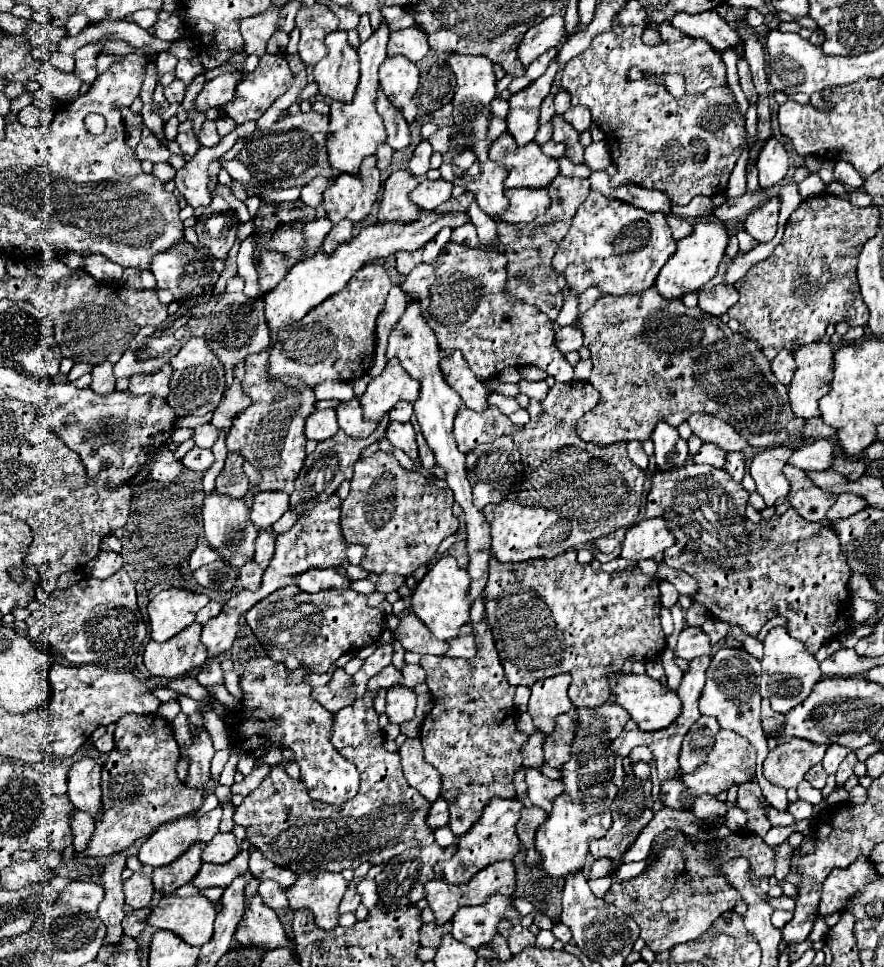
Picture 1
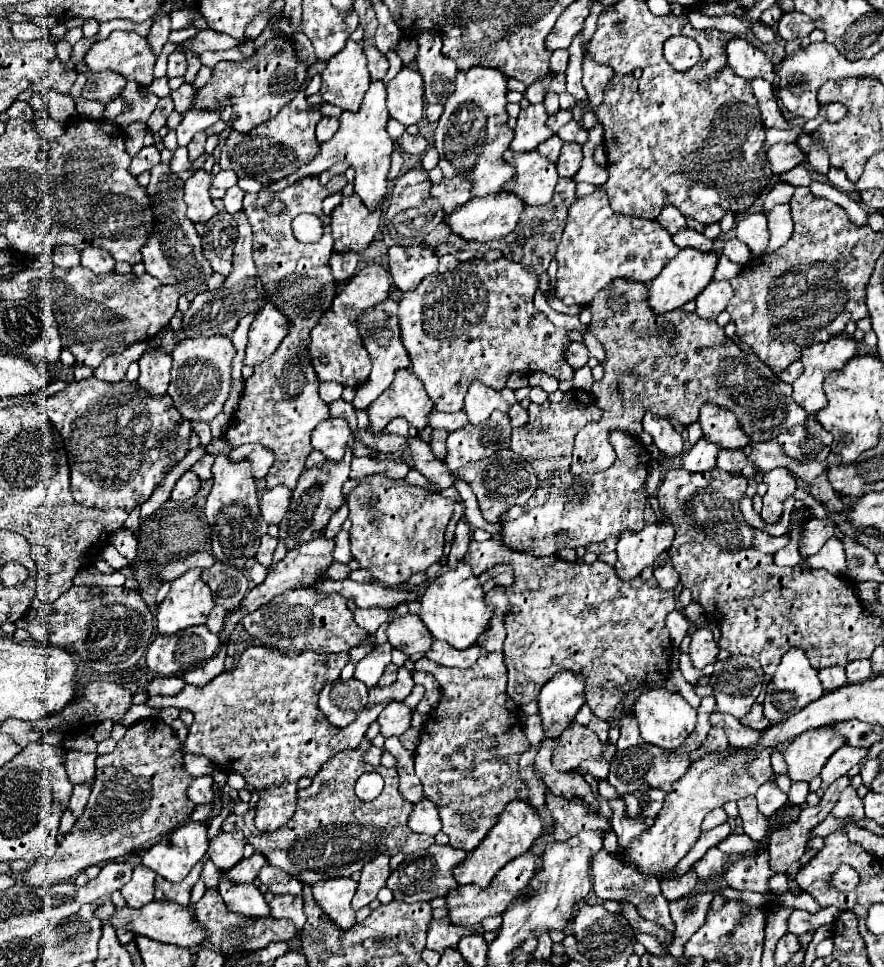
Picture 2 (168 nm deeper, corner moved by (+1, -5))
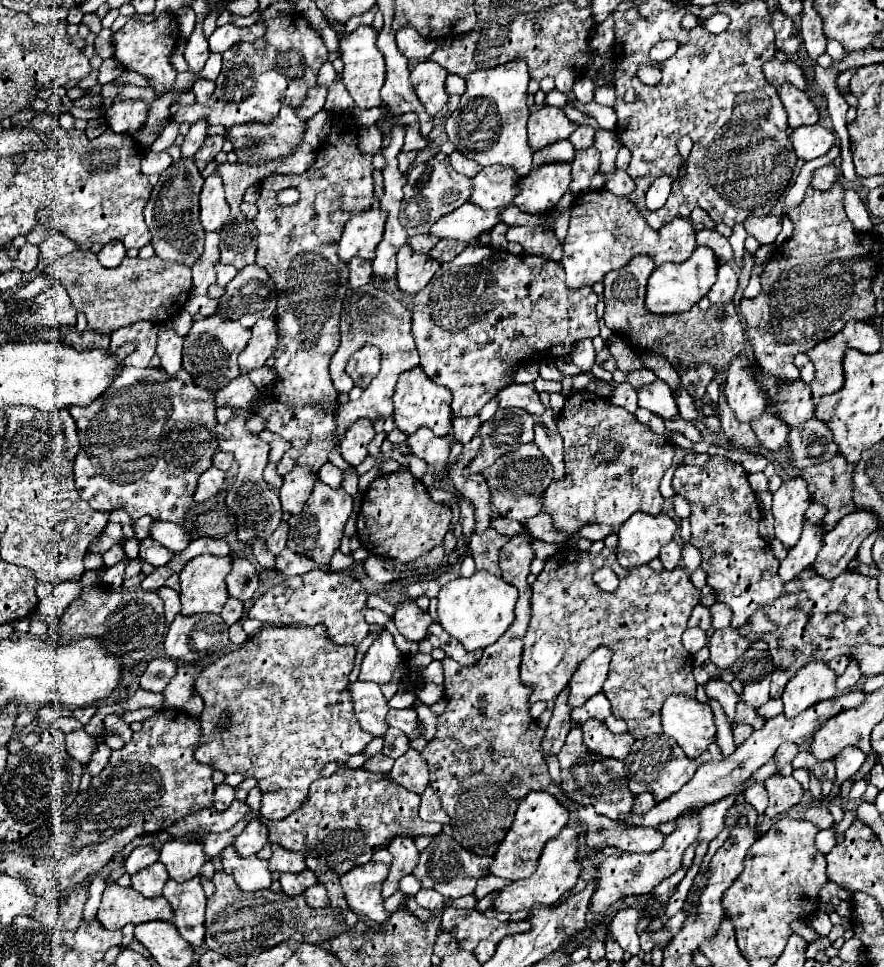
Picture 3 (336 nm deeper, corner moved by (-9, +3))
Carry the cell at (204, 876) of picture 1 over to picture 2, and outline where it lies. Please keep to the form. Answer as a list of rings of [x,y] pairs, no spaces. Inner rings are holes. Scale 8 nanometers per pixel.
[[[254,853],[250,859],[240,861],[234,869],[230,869],[226,875],[238,883],[252,883],[258,877],[258,871],[266,865],[266,857],[262,853]]]

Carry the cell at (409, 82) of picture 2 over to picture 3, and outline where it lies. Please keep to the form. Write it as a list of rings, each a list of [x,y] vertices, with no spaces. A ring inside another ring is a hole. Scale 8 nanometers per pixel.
[[[420,61],[410,73],[412,87],[416,91],[416,97],[420,99],[426,113],[432,117],[446,105],[448,95],[444,91],[444,77],[448,75],[446,69],[442,69],[434,61]]]

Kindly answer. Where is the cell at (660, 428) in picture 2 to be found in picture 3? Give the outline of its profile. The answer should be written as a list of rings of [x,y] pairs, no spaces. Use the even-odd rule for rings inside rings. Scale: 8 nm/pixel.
[[[656,379],[654,383],[638,391],[638,407],[648,409],[662,419],[674,419],[678,415],[678,407],[676,407],[670,387],[660,379]]]

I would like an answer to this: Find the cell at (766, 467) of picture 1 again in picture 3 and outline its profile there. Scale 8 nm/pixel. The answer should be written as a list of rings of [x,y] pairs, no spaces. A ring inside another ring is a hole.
[[[792,477],[784,481],[782,487],[774,493],[772,515],[774,515],[776,539],[780,539],[786,549],[794,547],[796,541],[800,539],[808,503],[810,503],[810,493],[802,477]]]

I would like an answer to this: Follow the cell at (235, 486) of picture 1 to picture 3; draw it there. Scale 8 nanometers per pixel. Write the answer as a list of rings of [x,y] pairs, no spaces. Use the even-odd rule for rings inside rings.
[[[260,431],[258,437],[270,445],[270,463],[278,463],[282,459],[282,455],[286,453],[286,449],[290,449],[288,441],[284,441],[280,435],[276,435],[272,431]]]

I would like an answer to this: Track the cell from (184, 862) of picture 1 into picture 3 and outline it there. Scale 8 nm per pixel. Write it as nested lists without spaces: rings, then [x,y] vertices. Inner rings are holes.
[[[194,877],[192,881],[184,883],[168,879],[162,895],[170,901],[174,909],[174,925],[180,931],[180,935],[192,947],[198,947],[204,941],[204,907],[206,907],[200,877]]]

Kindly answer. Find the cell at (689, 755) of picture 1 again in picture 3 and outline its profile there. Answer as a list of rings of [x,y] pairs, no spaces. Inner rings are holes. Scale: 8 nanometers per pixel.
[[[736,725],[736,727],[732,729],[732,735],[734,735],[734,743],[736,743],[736,747],[742,745],[742,743],[750,737],[752,731],[754,731],[754,729],[752,729],[750,725]]]

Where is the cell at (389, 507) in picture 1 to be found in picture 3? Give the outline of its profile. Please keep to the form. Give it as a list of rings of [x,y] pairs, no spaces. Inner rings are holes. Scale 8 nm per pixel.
[[[410,473],[380,475],[372,481],[358,513],[358,539],[372,555],[400,563],[414,561],[444,541],[450,529],[450,507],[434,503],[428,489]]]

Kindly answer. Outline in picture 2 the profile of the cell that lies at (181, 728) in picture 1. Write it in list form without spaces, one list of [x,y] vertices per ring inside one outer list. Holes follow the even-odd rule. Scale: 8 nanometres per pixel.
[[[196,777],[192,783],[190,783],[190,789],[188,789],[188,797],[190,801],[194,801],[196,805],[200,803],[212,803],[214,801],[214,791],[212,791],[212,777]]]

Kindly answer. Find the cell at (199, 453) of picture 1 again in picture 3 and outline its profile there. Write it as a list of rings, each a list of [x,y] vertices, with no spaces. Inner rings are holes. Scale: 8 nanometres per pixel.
[[[222,451],[214,453],[214,457],[212,457],[212,465],[214,465],[216,469],[222,469],[222,471],[228,471],[230,465],[232,465],[232,461],[234,461],[232,453],[222,453]]]

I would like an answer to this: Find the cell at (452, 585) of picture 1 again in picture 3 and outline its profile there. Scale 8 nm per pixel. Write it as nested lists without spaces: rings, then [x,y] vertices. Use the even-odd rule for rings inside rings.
[[[476,571],[472,577],[458,577],[444,585],[438,595],[438,623],[456,637],[468,651],[484,649],[494,643],[514,621],[518,591],[488,571]]]

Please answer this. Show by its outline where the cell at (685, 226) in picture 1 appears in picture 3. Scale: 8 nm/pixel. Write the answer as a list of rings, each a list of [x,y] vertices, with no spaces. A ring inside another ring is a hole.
[[[712,229],[696,231],[696,243],[704,245],[704,247],[710,247],[720,261],[726,261],[726,259],[732,257],[732,247],[730,247],[728,239],[722,237],[718,231],[712,231]]]

